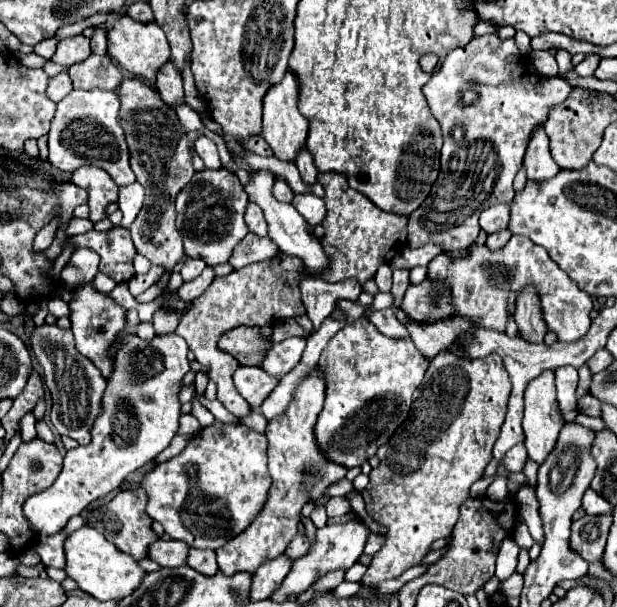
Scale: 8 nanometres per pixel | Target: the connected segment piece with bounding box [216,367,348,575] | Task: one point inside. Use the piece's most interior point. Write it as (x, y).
(300, 473)

